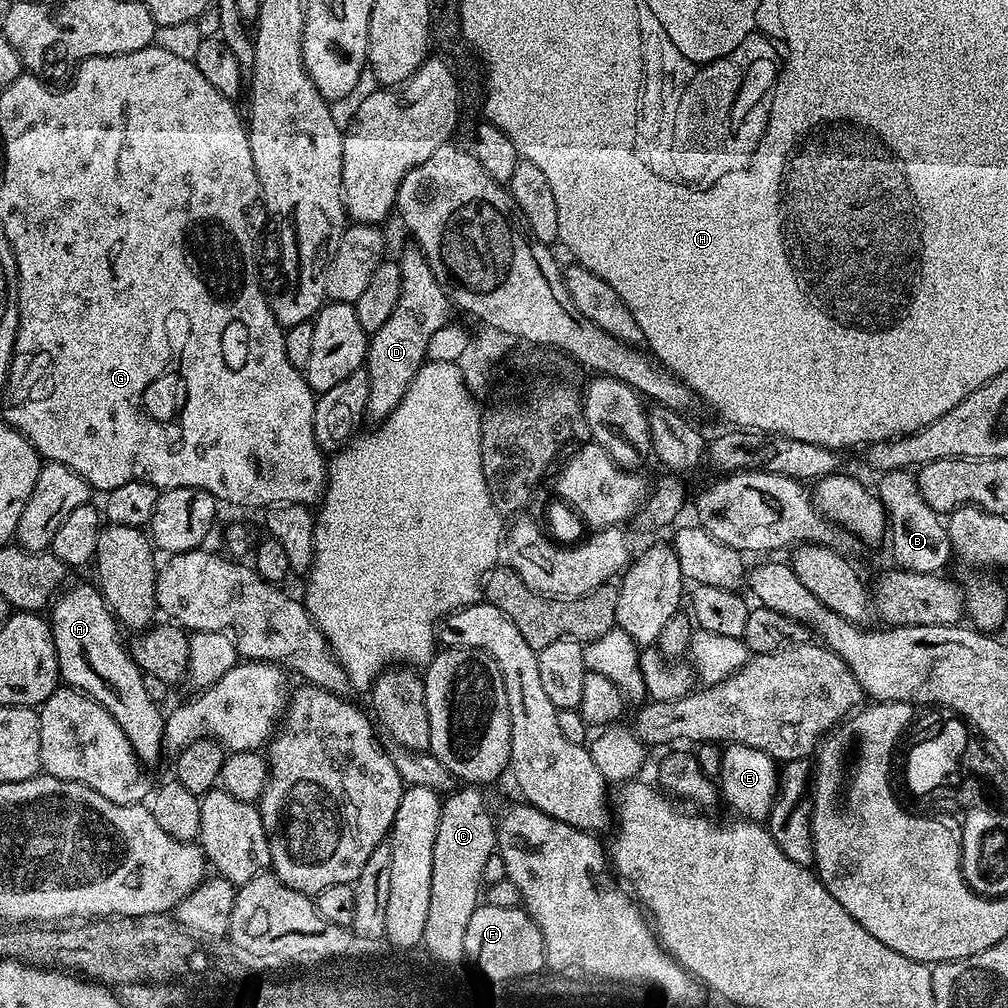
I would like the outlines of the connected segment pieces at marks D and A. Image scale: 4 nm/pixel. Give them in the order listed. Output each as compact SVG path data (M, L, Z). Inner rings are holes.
M409 246L398 256L398 263L402 270L402 290L398 306L394 308L394 314L390 314L385 325L377 332L371 333L368 341L368 401L364 411L364 419L368 422L385 420L398 406L398 402L402 402L410 382L426 363L427 342L430 341L430 336L450 322L448 294L434 278L419 248Z
M95 583L65 587L51 605L50 623L60 679L99 702L122 726L141 765L156 764L164 752L164 716L161 705L146 694L141 672L131 651L120 641L121 629Z

